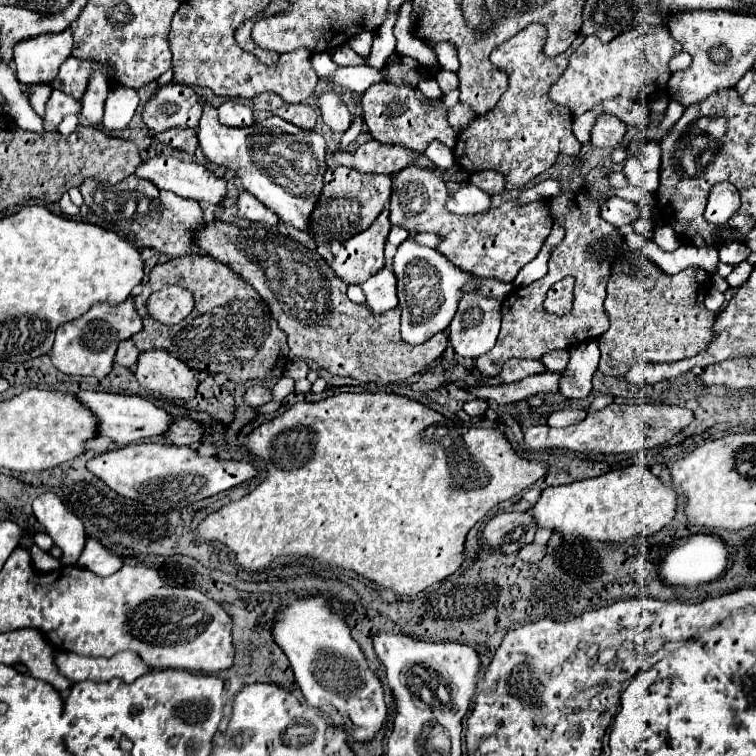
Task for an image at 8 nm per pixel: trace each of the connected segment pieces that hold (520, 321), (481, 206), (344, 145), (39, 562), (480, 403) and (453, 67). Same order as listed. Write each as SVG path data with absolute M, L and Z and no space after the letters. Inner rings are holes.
M594 167L590 173L584 175L582 187L574 193L574 199L550 199L550 213L554 225L560 225L564 229L564 239L552 249L548 259L548 273L520 289L514 289L506 301L502 301L502 329L498 335L498 341L492 351L484 353L476 359L476 369L484 375L496 375L502 365L512 359L540 359L546 351L552 349L568 349L582 341L596 339L608 329L608 315L604 309L606 299L606 285L612 275L612 265L618 253L622 253L624 237L618 231L618 227L608 225L600 219L602 205L614 195L614 187L608 181L610 171L604 167ZM588 191L600 191L606 197L594 199ZM572 275L576 279L574 285L574 309L566 317L554 317L548 315L542 307L542 301L546 299L546 291L562 277Z
M472 183L462 185L456 193L450 195L448 199L448 209L450 213L456 215L476 215L476 213L486 213L492 207L490 195L484 193L482 189L474 187Z
M359 104L356 107L356 117L353 121L353 124L351 127L344 133L344 135L341 138L339 147L336 149L336 151L345 151L348 148L348 145L354 141L357 136L361 133L362 125L363 125L363 111L362 106Z
M32 545L30 547L30 555L32 555L34 569L40 571L40 573L48 573L48 571L54 571L54 569L60 569L62 567L60 559L54 559L50 553L38 549L38 545Z
M474 399L474 401L466 401L462 407L470 417L482 417L488 409L488 403L484 399Z
M424 41L430 49L436 51L436 57L438 57L438 63L442 69L448 69L448 71L458 71L458 51L452 43L438 43L438 41Z

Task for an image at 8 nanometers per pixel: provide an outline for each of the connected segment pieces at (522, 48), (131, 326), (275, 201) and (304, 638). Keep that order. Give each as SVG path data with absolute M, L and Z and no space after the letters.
M536 23L528 25L528 29L522 29L512 39L504 41L494 53L490 55L492 63L508 73L508 89L500 97L498 105L476 117L458 139L454 147L456 163L462 165L462 169L476 173L484 169L494 169L506 175L506 189L518 189L526 185L532 177L540 175L548 167L552 167L560 153L566 153L570 157L578 157L580 143L572 135L572 113L566 107L554 107L550 105L546 93L554 81L564 73L568 67L570 55L580 47L584 37L580 35L572 47L558 55L548 57L544 55L544 41L546 41L546 27Z
M130 297L114 307L108 303L96 303L82 317L70 323L62 323L56 329L56 341L50 355L52 363L58 371L68 373L68 375L92 375L96 379L102 379L112 369L118 343L122 339L130 339L140 329L142 329L142 319L138 319L138 313Z
M206 105L200 125L198 143L216 165L232 169L246 191L250 191L268 209L276 211L282 221L292 223L296 229L308 229L308 217L322 191L322 177L326 171L326 141L320 133L298 129L280 117L268 117L262 123L248 127L228 127L218 121L218 111Z
M308 597L290 603L280 611L272 627L276 643L288 655L298 687L306 703L318 707L334 725L350 731L354 741L370 743L386 719L384 689L380 679L370 671L364 653L350 637L342 615L332 613L326 597Z

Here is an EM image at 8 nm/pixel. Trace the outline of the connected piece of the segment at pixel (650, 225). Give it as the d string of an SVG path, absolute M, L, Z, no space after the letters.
M638 219L634 223L634 231L638 235L642 235L644 239L652 239L654 237L654 221L652 219Z

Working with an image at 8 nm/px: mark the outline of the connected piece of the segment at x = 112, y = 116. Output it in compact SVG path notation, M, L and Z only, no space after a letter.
M112 87L106 99L104 111L104 129L106 131L124 131L138 107L138 93L128 87Z

